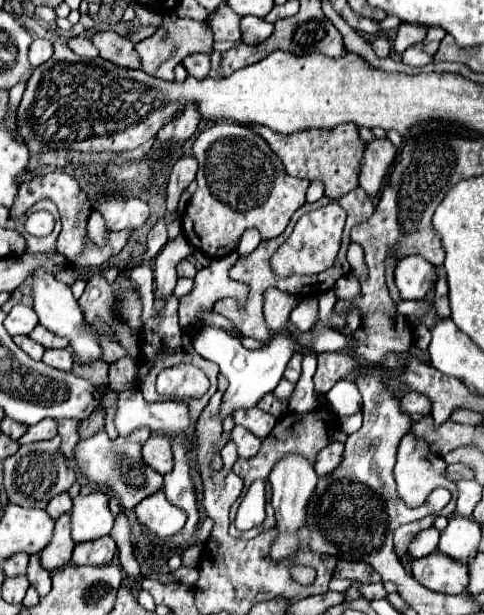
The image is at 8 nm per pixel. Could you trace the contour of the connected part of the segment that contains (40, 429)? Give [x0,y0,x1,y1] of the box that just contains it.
[19,419,57,445]

